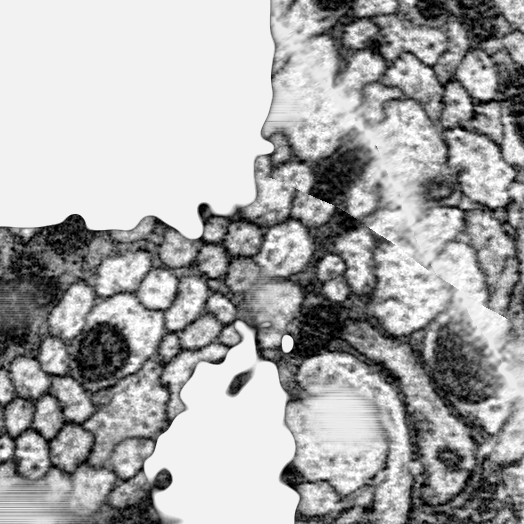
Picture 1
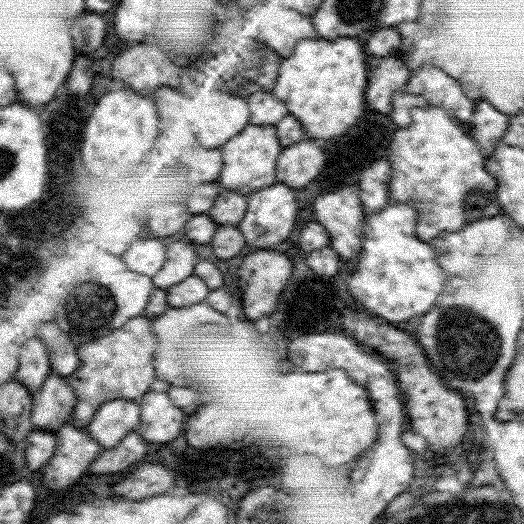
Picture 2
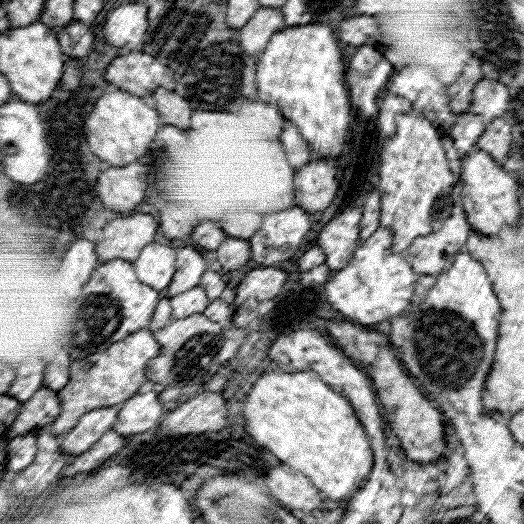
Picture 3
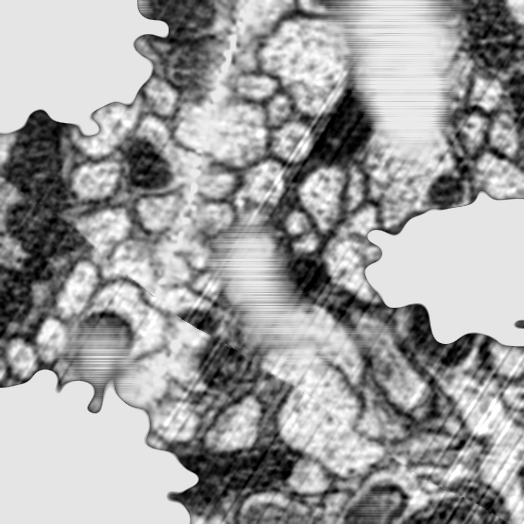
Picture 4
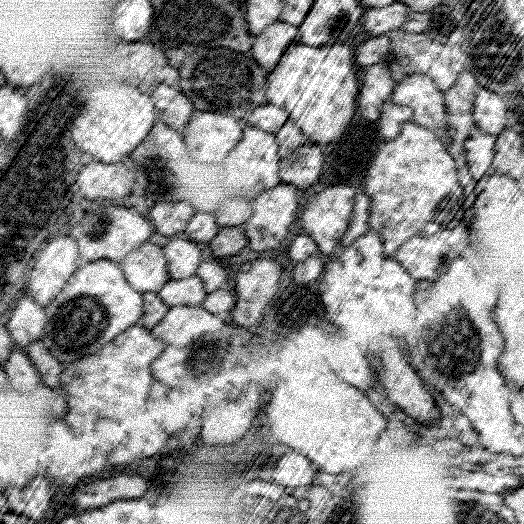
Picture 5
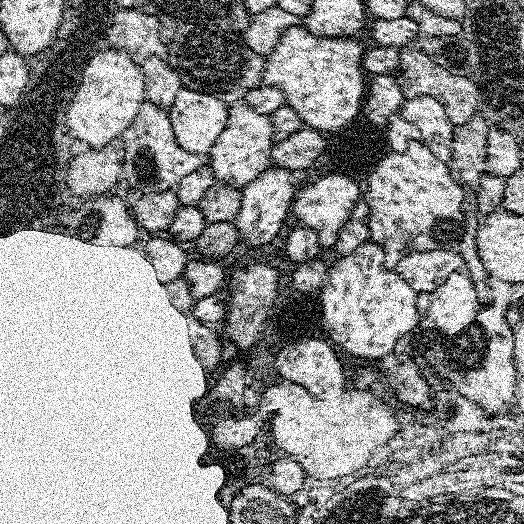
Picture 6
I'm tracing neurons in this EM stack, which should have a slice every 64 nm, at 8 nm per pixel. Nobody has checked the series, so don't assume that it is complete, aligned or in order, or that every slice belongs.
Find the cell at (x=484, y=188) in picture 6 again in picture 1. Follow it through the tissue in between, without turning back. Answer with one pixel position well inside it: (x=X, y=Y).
(x=458, y=108)

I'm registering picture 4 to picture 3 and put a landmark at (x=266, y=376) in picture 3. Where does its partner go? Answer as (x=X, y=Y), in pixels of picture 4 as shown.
(x=266, y=355)

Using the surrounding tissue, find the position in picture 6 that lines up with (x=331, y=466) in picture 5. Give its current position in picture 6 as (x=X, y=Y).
(x=323, y=472)

